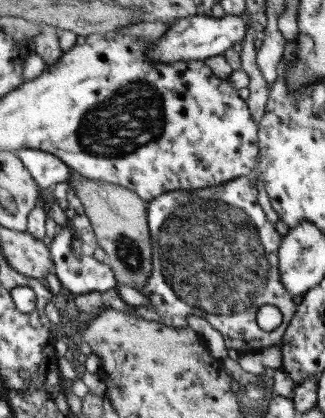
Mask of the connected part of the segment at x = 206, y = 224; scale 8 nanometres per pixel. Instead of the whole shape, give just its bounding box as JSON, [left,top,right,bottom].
[130,176,297,354]

